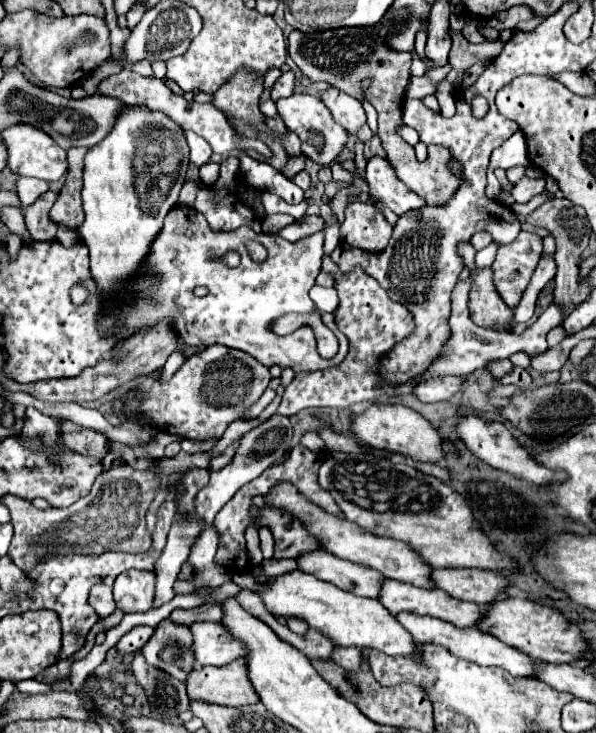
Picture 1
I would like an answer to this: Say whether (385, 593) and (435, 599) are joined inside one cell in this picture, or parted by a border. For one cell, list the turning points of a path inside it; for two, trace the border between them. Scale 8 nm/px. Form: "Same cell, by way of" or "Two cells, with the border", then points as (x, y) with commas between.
Same cell, by way of (415, 596)

